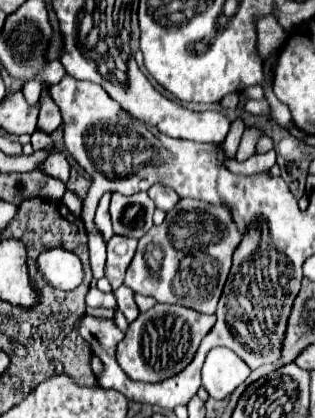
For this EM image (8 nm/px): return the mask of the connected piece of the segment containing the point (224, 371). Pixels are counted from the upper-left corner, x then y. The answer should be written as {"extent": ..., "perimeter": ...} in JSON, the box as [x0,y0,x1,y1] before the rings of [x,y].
{"extent":[202,347,250,399],"perimeter":[[[216,347],[208,353],[202,367],[202,387],[214,399],[226,399],[250,375],[250,367],[226,347]]]}

